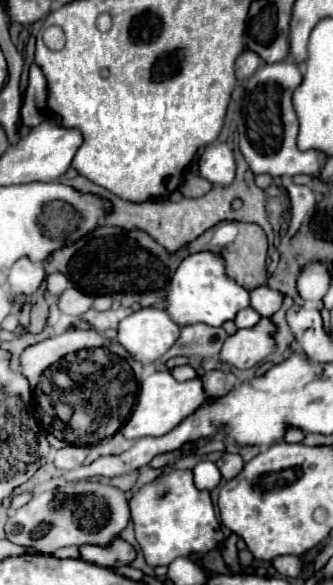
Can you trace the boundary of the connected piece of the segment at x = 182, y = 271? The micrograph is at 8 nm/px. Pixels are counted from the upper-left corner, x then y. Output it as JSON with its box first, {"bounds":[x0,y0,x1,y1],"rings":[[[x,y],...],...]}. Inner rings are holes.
{"bounds":[162,251,250,327],"rings":[[[200,251],[194,255],[186,255],[180,261],[168,281],[162,301],[164,311],[180,327],[198,323],[204,323],[208,327],[222,327],[226,321],[234,321],[238,311],[250,307],[250,291],[226,275],[226,263],[222,255],[212,251]]]}

